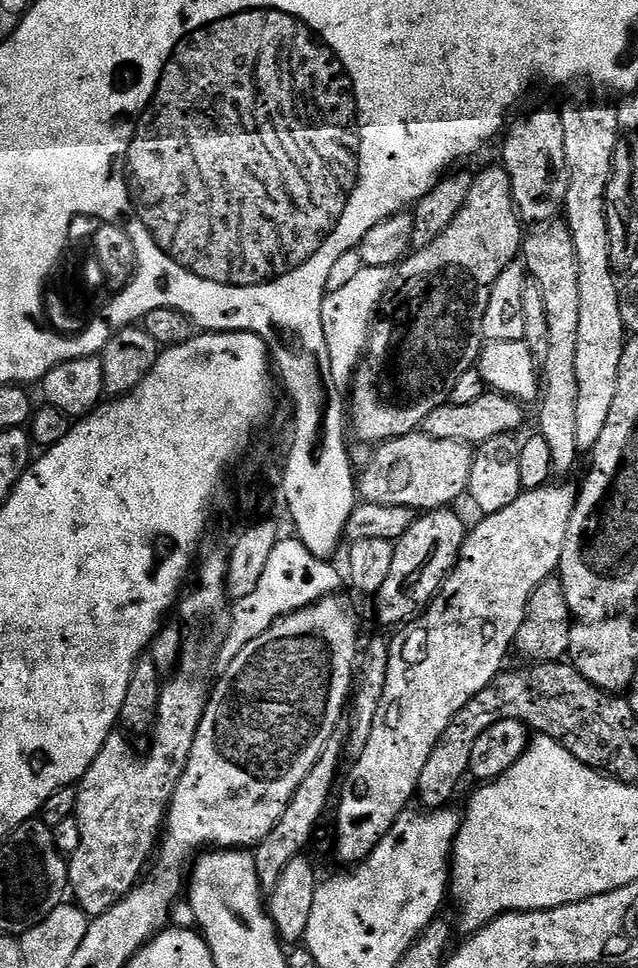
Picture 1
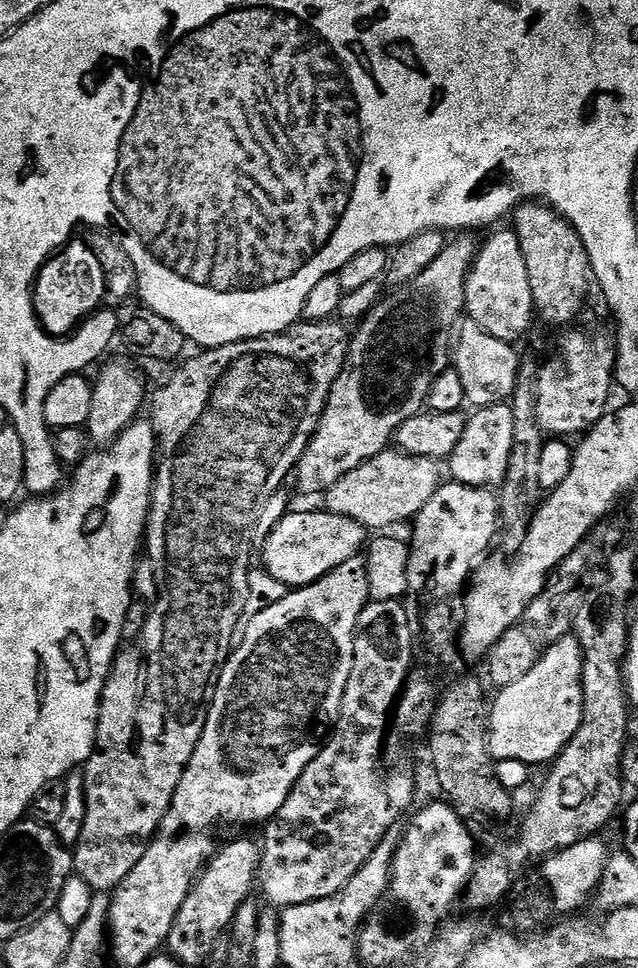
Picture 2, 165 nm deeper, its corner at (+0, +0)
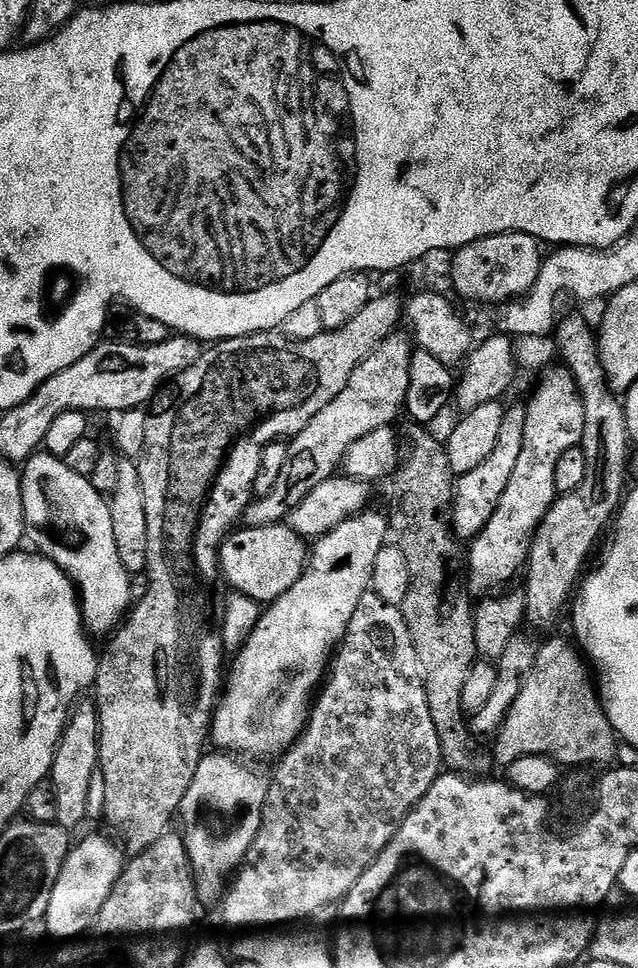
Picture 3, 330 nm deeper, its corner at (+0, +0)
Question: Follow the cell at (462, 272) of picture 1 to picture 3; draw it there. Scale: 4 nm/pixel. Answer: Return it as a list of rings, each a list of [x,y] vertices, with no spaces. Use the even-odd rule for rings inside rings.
[[[394,334],[378,345],[356,367],[354,374],[350,374],[346,390],[342,390],[330,406],[318,410],[298,435],[291,437],[286,466],[282,466],[282,475],[278,482],[274,482],[274,490],[262,498],[253,499],[244,511],[243,523],[247,527],[261,528],[287,521],[298,502],[302,502],[314,486],[322,486],[322,482],[337,475],[348,448],[354,446],[358,438],[366,438],[366,434],[374,430],[395,425],[396,415],[399,412],[401,415],[406,402],[406,390],[410,390],[410,358],[414,351],[413,341],[400,335]]]

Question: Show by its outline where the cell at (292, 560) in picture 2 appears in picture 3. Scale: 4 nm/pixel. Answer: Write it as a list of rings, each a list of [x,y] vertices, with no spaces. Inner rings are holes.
[[[287,523],[261,528],[241,527],[224,540],[220,548],[220,574],[233,593],[240,593],[259,602],[277,600],[298,578],[310,559],[310,548],[305,537],[299,536]]]

